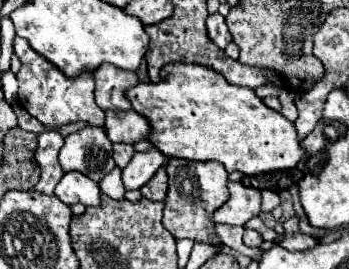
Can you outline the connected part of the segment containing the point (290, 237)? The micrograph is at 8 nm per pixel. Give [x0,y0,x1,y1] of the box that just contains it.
[281,217,317,251]

